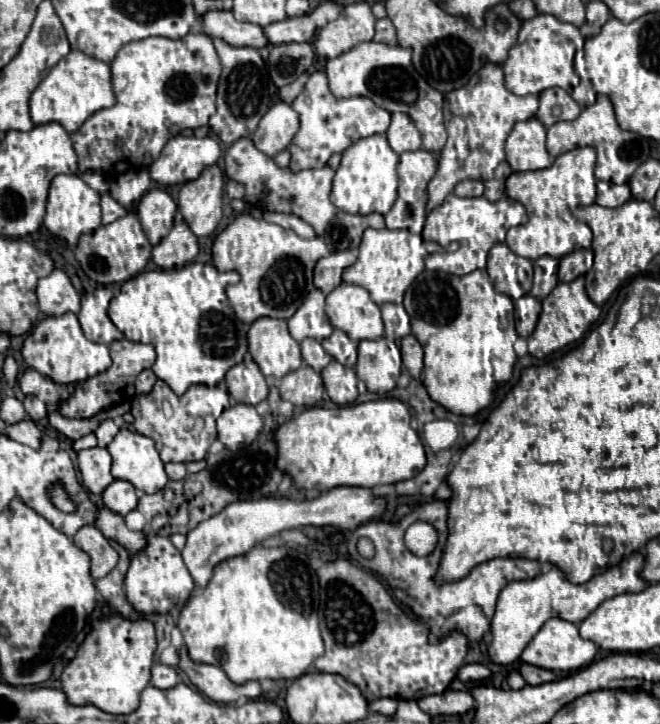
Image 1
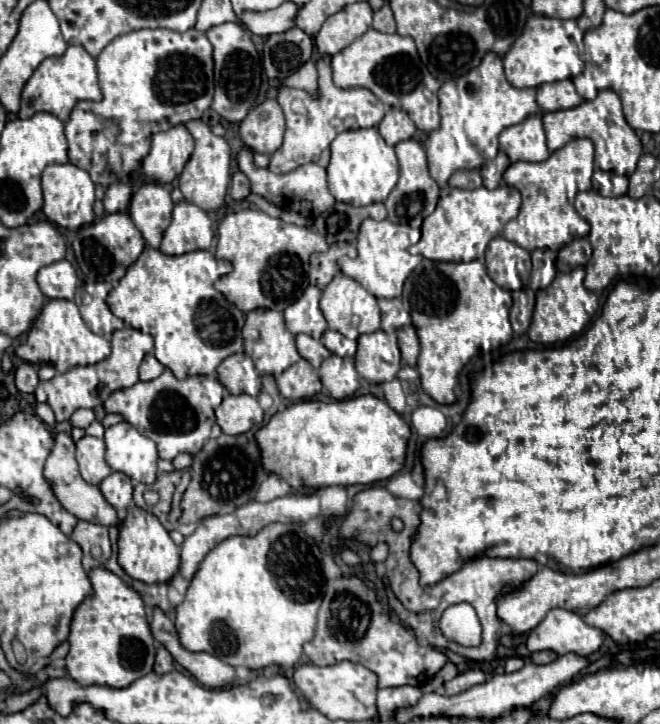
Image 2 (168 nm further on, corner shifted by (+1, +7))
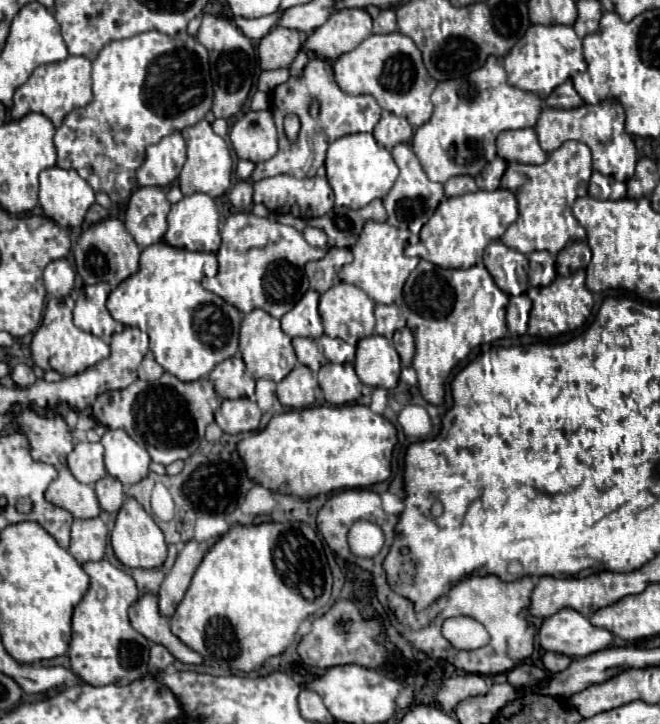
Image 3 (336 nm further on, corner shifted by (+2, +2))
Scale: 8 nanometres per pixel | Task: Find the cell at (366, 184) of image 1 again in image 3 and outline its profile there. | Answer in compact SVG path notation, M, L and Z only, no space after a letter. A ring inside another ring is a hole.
M371 133L345 135L333 141L327 149L327 181L335 193L335 205L345 205L349 209L361 209L373 199L383 199L399 177L399 167L395 165L391 153L375 141Z

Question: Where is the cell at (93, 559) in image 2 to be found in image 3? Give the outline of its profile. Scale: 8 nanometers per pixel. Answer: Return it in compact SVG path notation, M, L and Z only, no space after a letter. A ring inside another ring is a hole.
M101 517L75 519L71 529L69 553L83 565L89 561L101 561L107 547L107 527Z

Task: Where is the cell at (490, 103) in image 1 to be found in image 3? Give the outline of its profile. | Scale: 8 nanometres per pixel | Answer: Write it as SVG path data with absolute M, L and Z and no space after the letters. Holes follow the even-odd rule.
M493 55L487 59L487 63L481 69L469 73L467 77L449 79L449 81L439 83L431 95L431 101L435 105L435 111L433 111L431 119L415 131L411 145L413 145L417 159L423 165L423 171L427 173L427 177L431 181L437 181L437 183L445 183L455 175L475 177L489 161L493 161L497 157L497 153L495 153L497 135L505 129L535 127L539 113L541 113L541 107L543 107L541 99L535 93L521 91L521 89L507 83L507 73L503 69L503 63L499 57L493 57Z

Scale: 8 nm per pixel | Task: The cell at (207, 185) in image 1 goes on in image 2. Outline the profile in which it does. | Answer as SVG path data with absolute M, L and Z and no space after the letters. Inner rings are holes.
M192 120L186 124L186 128L192 134L196 146L178 178L180 190L188 202L204 210L216 210L224 204L224 196L230 184L230 146L222 136L216 136L202 120Z

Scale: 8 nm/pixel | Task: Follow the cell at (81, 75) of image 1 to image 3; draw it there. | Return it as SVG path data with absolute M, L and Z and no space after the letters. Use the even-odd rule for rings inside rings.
M69 55L63 61L39 65L31 73L27 83L23 83L15 91L11 115L13 115L13 119L19 119L19 117L25 117L27 113L43 113L55 127L59 127L63 117L67 117L67 113L71 113L77 107L85 107L91 101L93 101L93 93L91 93L91 61L87 57L81 57L81 55L79 57Z

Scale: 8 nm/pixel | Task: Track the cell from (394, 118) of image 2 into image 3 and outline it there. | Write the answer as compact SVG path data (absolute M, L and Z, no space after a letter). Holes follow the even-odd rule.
M383 111L381 121L375 125L373 137L375 137L375 141L379 141L379 145L383 145L385 149L391 151L395 145L411 141L413 127L409 125L407 119Z

